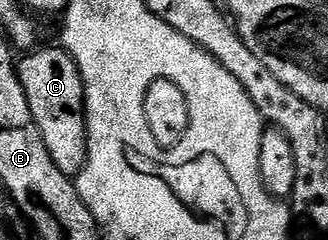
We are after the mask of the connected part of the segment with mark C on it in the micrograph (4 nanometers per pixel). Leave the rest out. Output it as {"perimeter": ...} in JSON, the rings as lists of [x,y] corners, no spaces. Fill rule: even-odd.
{"perimeter":[[[57,45],[43,47],[20,60],[17,76],[27,93],[27,105],[31,105],[31,117],[35,117],[35,125],[39,125],[43,145],[47,145],[47,153],[51,153],[51,161],[67,173],[76,173],[85,168],[87,161],[85,80],[68,51]]]}

